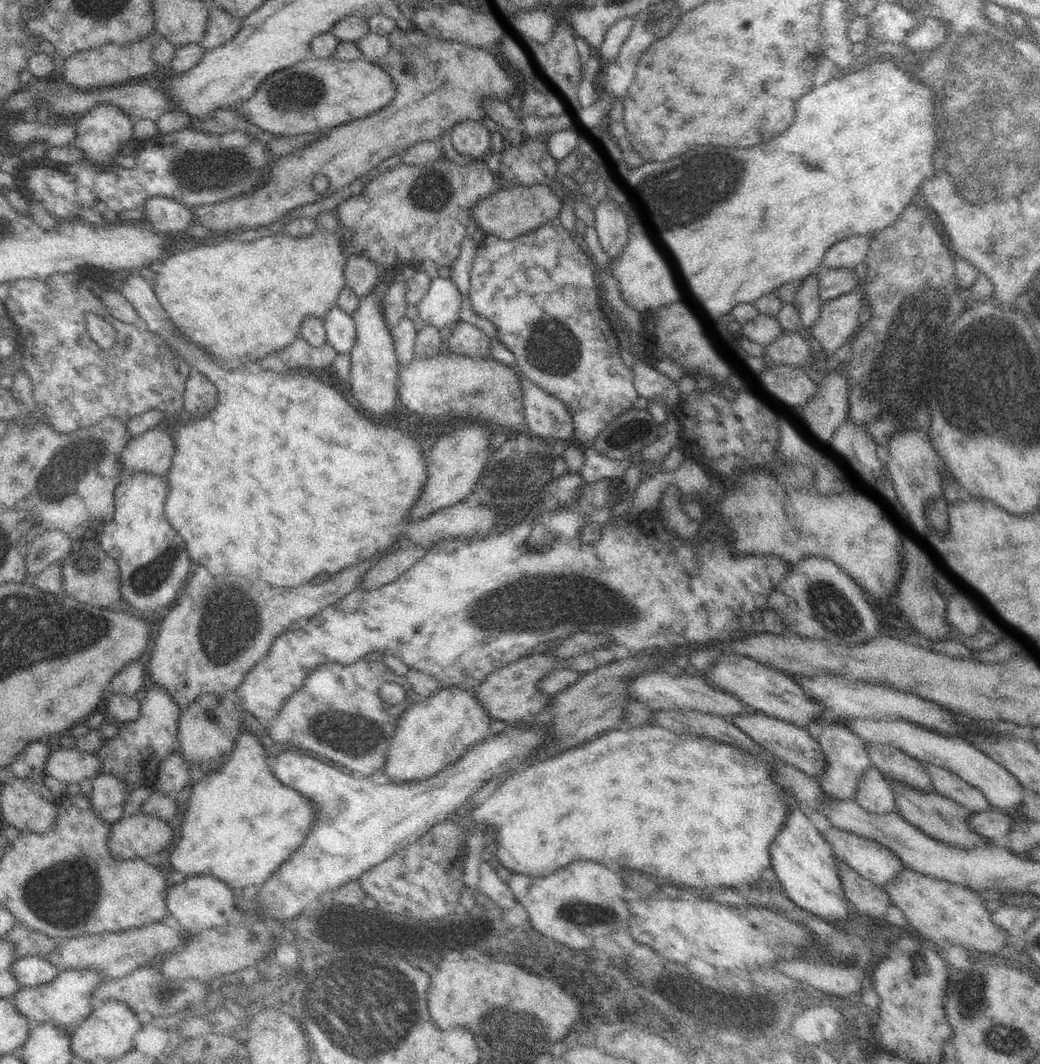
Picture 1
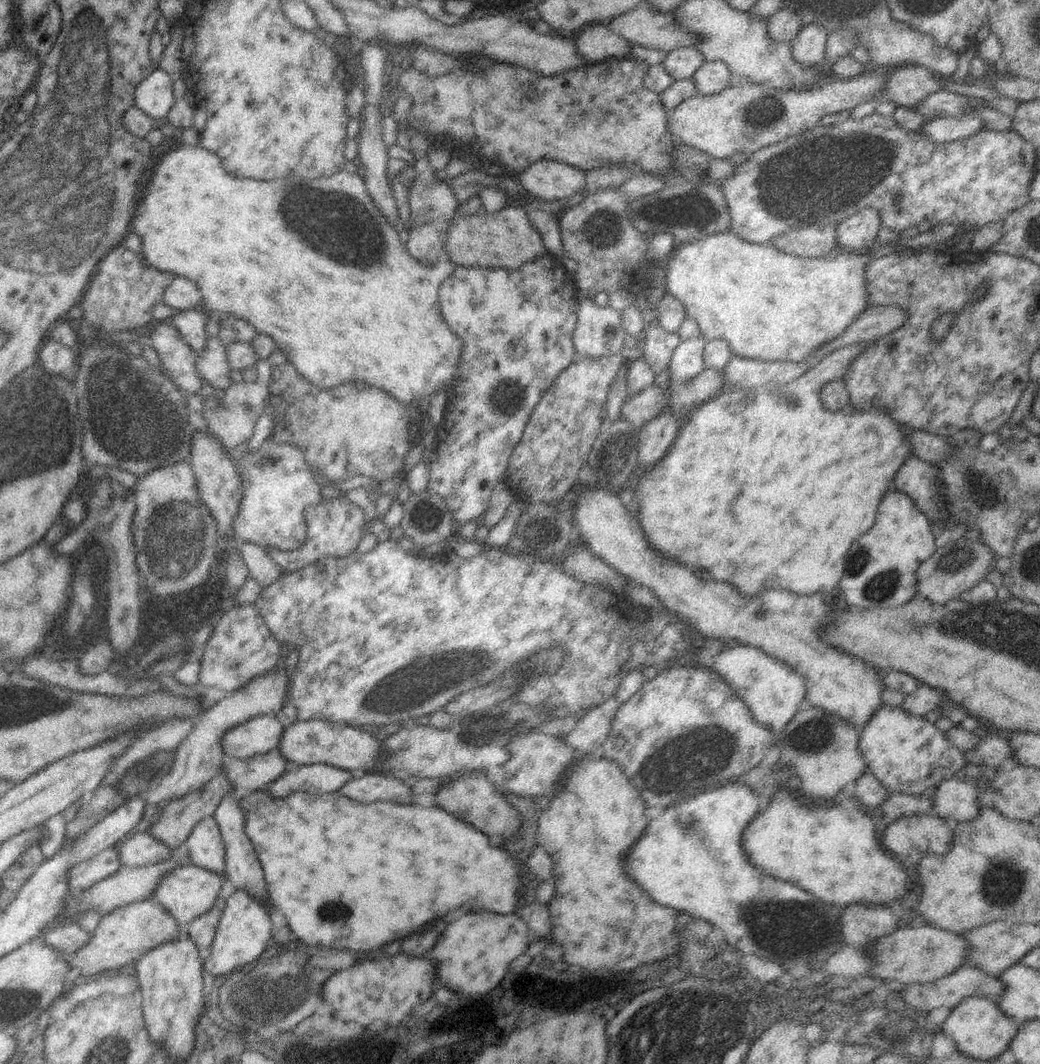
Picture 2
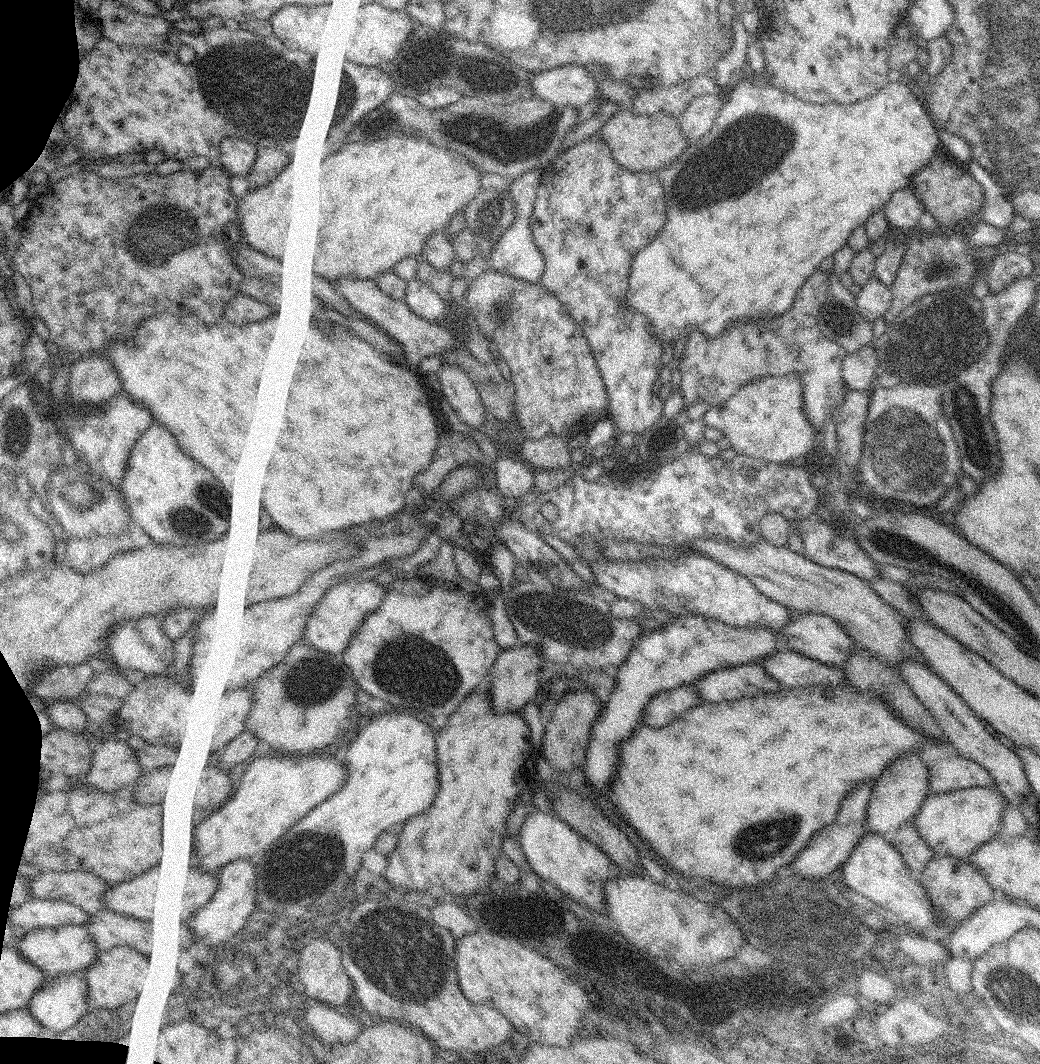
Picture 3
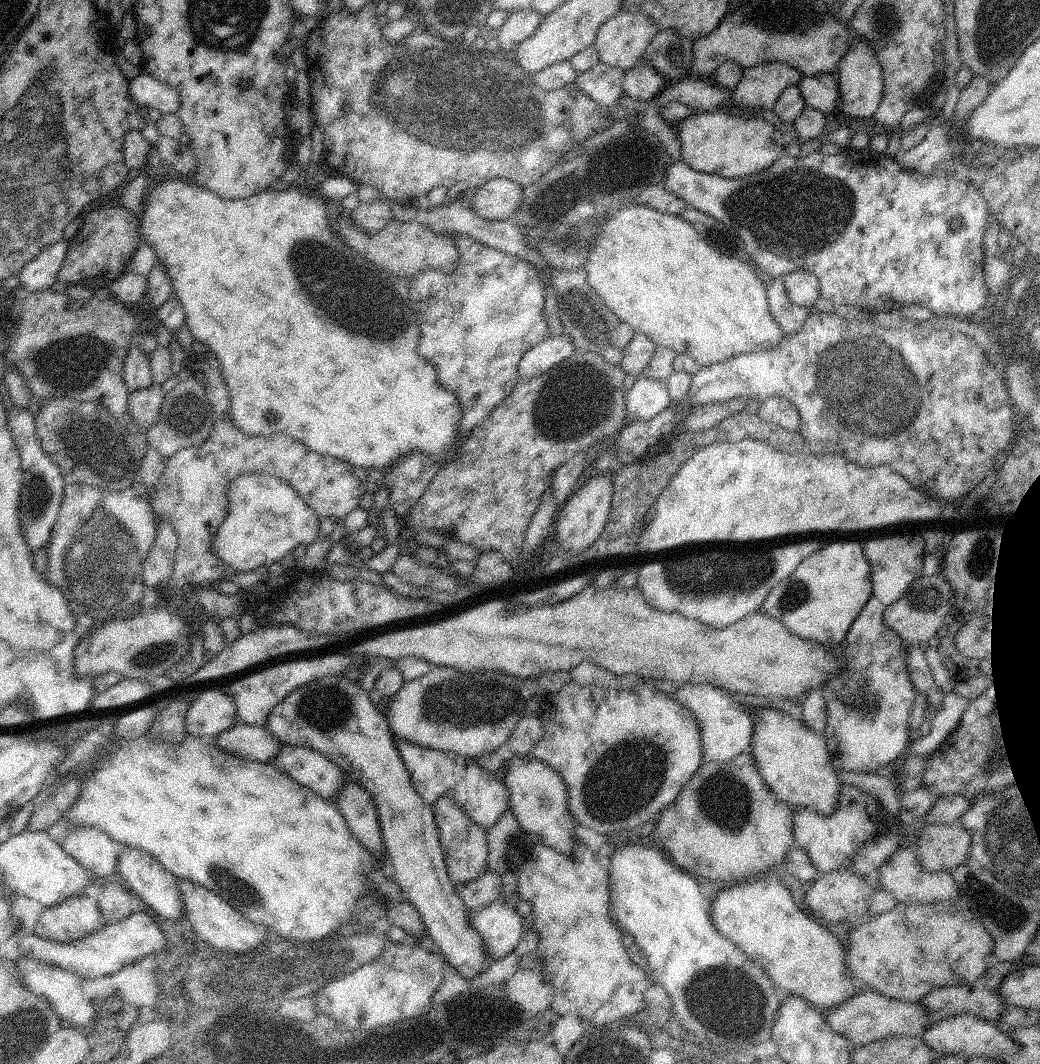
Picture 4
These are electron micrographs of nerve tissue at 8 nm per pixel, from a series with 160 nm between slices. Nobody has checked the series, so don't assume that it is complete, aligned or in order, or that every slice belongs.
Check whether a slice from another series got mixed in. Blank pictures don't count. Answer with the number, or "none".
none

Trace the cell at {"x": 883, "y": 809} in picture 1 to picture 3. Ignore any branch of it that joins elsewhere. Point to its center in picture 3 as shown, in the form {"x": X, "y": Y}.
{"x": 899, "y": 794}

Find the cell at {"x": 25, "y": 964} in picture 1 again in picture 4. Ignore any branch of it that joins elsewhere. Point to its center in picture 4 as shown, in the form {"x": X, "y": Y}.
{"x": 963, "y": 1035}

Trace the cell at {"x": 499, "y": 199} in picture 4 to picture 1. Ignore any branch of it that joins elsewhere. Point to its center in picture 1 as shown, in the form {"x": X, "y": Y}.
{"x": 473, "y": 138}

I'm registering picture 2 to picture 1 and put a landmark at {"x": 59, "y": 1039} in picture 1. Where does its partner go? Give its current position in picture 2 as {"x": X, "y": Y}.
{"x": 1010, "y": 1026}

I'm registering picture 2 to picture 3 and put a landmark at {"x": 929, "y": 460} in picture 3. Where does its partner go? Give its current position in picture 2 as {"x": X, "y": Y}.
{"x": 161, "y": 559}

